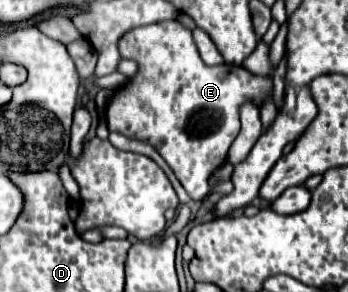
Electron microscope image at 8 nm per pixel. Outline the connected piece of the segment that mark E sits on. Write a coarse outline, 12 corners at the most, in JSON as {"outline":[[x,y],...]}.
{"outline":[[179,21],[137,27],[109,131],[201,201],[269,77],[209,67]]}

